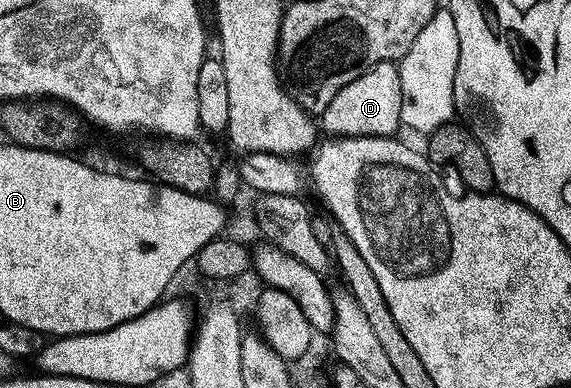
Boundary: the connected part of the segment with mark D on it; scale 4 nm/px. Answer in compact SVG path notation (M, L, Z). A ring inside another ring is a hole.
M394 60L381 62L361 78L353 78L345 90L329 102L329 106L321 114L321 128L332 137L337 136L389 136L401 128L401 74L398 63ZM323 120L323 124L322 124Z

